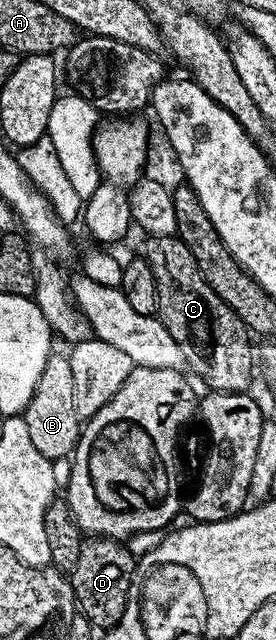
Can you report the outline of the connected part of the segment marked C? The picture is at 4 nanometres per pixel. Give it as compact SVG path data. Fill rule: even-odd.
M152 236L143 239L142 257L154 272L158 284L156 314L162 325L174 336L178 348L184 353L185 363L196 369L196 374L208 385L209 391L221 390L239 394L249 389L252 382L254 346L248 343L250 331L234 316L234 312L206 284L190 248L175 236Z

